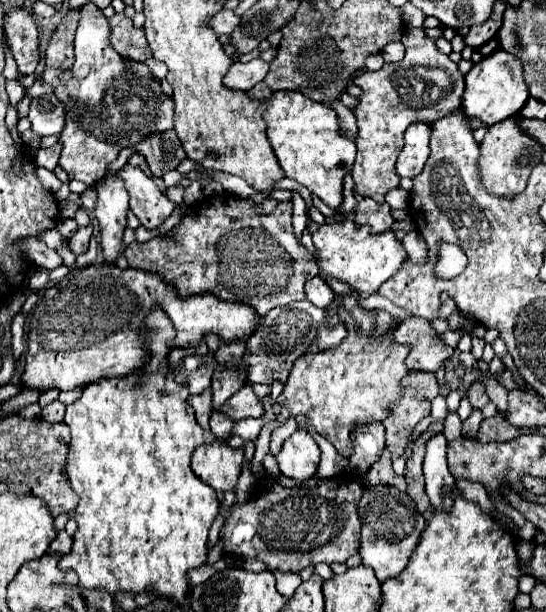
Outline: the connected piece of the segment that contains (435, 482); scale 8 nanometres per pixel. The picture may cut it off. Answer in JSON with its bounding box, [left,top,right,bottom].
[423,435,455,509]

